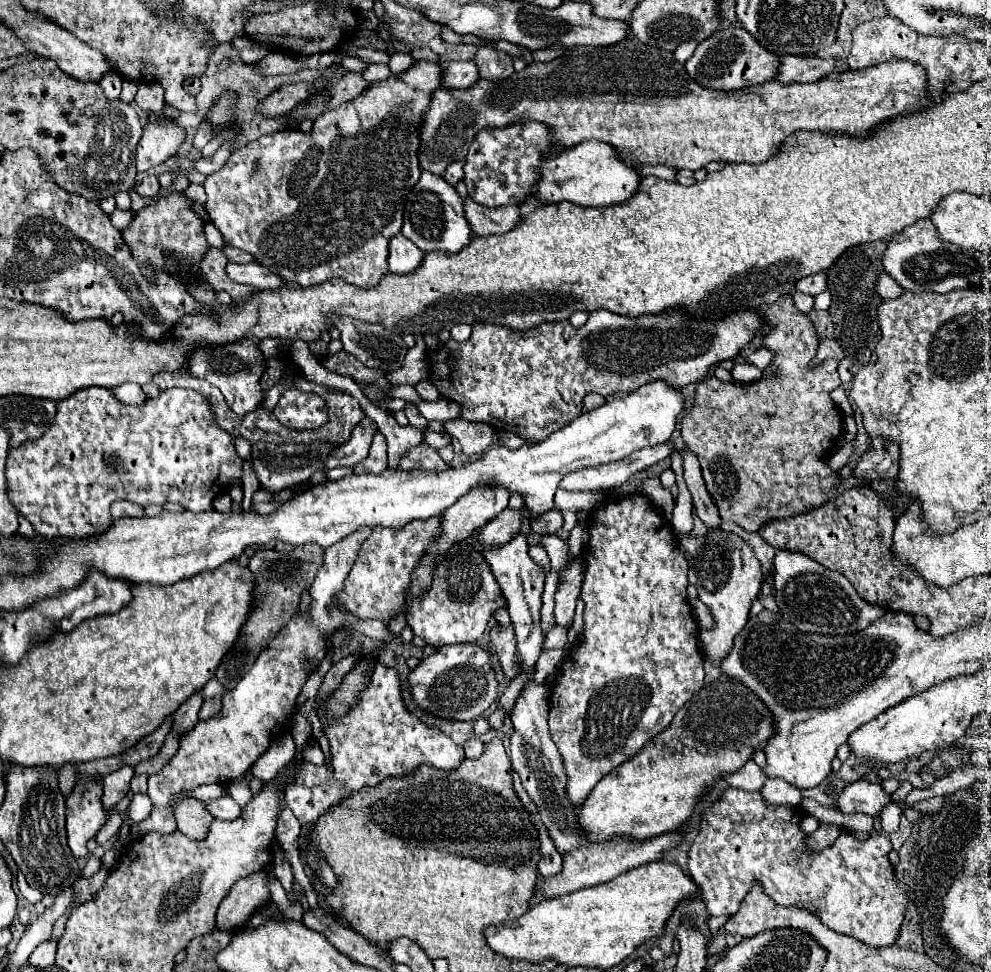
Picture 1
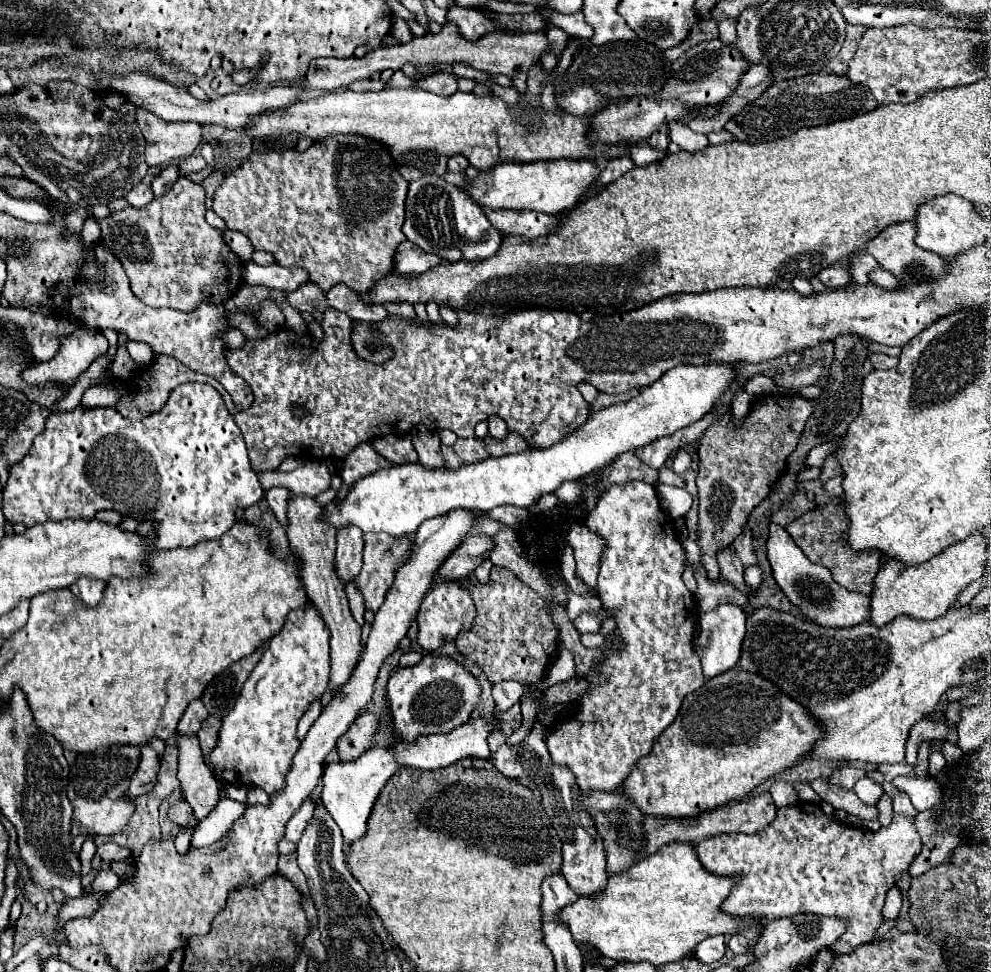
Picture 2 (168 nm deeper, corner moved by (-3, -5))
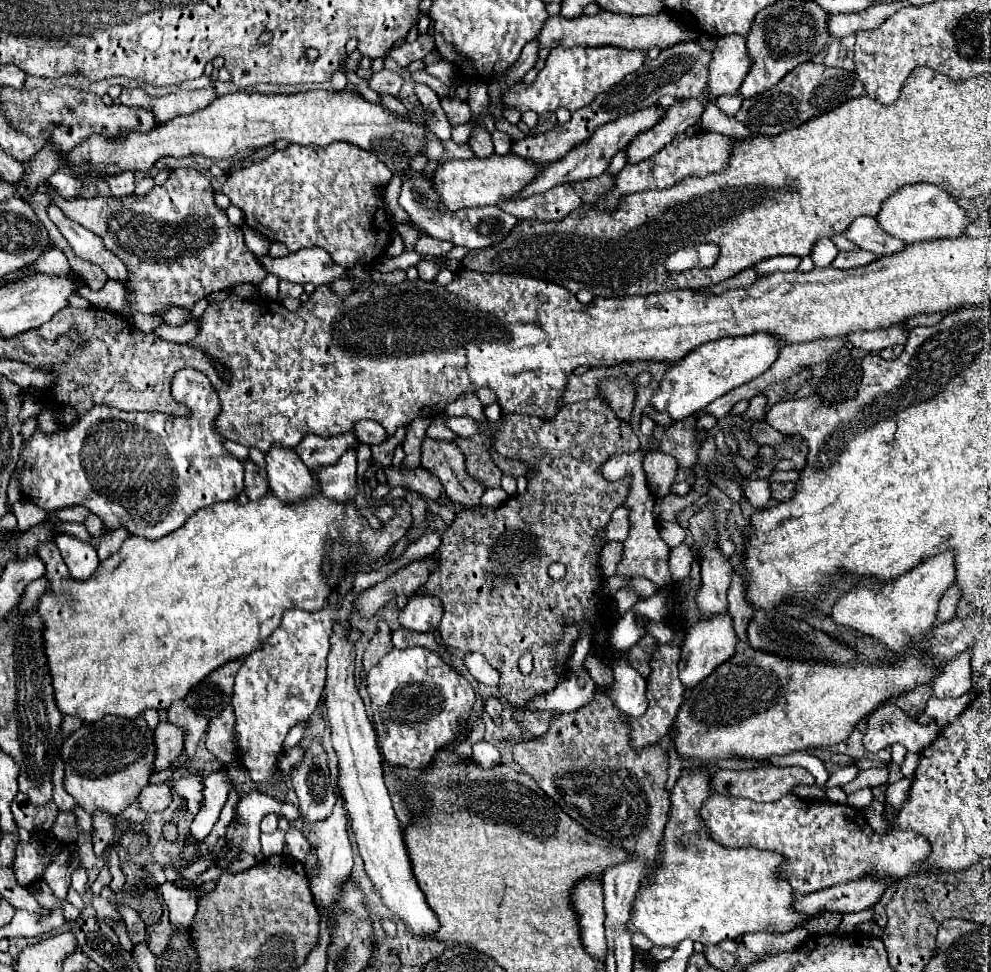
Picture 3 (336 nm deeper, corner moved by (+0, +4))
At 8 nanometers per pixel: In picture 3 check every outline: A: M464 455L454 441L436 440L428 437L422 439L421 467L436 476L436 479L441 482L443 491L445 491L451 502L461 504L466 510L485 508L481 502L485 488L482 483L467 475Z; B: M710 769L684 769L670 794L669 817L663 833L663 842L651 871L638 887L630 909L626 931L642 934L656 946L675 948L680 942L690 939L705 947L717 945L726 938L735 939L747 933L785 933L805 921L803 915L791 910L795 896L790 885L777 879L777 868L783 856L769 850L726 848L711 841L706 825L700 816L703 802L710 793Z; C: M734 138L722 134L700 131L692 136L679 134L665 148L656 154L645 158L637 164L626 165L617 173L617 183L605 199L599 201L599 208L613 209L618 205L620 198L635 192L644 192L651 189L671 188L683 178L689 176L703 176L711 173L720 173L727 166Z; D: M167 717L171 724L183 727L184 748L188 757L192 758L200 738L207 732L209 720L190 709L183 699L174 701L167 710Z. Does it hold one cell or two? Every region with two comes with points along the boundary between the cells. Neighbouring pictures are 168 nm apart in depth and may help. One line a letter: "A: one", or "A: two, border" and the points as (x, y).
A: one
B: one
C: one
D: one

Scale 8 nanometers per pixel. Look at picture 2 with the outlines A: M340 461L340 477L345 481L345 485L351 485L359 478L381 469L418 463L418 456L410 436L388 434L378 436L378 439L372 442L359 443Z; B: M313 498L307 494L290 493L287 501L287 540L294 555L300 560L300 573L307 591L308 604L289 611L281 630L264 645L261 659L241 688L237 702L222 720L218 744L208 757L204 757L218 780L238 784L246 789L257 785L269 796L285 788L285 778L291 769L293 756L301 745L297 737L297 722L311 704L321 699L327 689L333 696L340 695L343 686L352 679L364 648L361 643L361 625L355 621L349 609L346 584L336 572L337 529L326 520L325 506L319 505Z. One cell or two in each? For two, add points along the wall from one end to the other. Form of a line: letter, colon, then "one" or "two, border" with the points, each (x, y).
A: two, border (372, 442), (373, 448), (394, 464)
B: two, border (308, 602), (320, 615), (328, 631), (328, 688)

